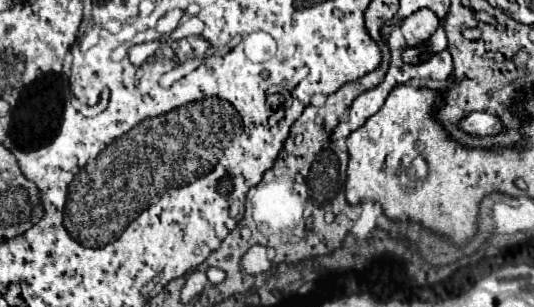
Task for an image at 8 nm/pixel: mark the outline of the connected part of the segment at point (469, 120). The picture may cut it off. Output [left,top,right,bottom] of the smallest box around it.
[459,112,505,136]

